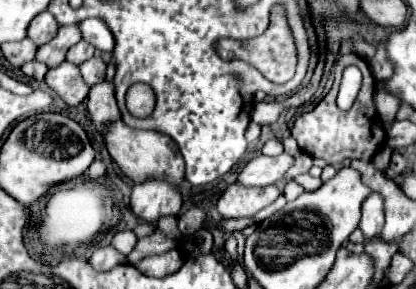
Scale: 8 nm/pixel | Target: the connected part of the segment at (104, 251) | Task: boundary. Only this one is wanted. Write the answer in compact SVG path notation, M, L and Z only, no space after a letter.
M111 244L109 246L99 246L93 256L91 256L91 266L95 270L111 270L115 268L117 264L123 264L127 262L127 258L123 254L119 254L119 250L115 250Z

